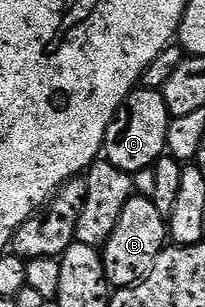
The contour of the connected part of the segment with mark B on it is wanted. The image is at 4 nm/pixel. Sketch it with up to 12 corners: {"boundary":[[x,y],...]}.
{"boundary":[[135,195],[100,250],[114,290],[145,279],[167,248],[167,218]]}

